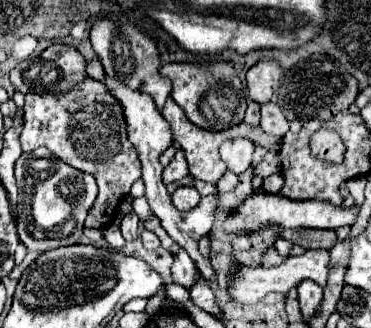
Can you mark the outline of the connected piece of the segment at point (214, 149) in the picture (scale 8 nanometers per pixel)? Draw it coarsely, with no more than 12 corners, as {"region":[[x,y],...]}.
{"region":[[168,98],[162,116],[196,180],[216,184],[226,164],[218,148],[246,136],[274,152],[282,140],[238,124],[222,132],[194,126]]}

